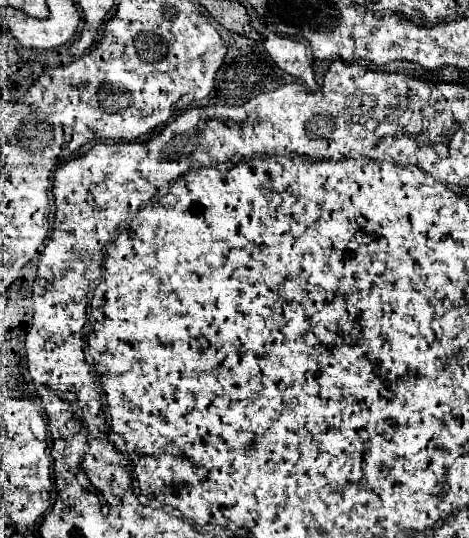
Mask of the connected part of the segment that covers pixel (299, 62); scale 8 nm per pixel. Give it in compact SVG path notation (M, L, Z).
M269 33L263 41L269 57L289 75L303 81L311 91L317 91L319 85L315 81L315 73L307 55L307 45L301 39L281 37L277 33Z

